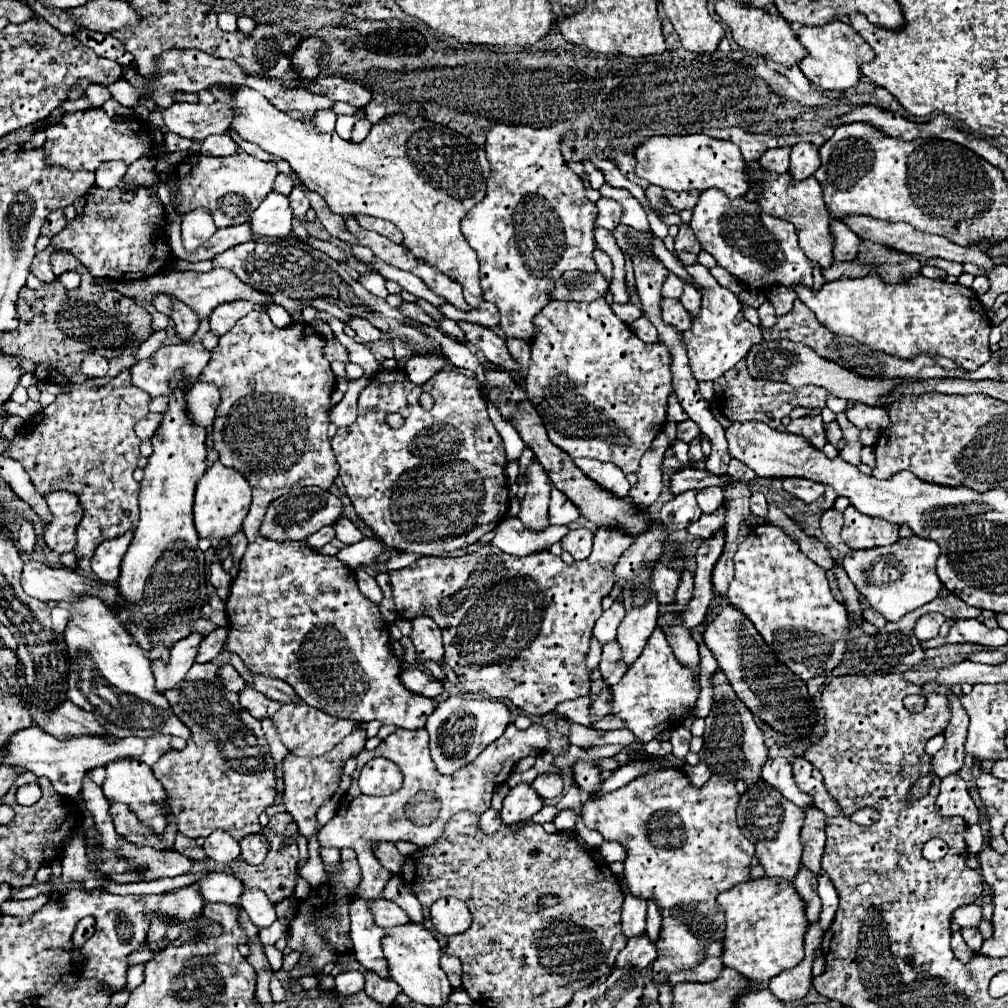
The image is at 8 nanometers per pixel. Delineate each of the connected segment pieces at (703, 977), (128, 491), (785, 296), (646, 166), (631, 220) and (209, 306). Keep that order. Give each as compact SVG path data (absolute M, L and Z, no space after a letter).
M712 943L708 947L708 953L706 953L706 959L694 967L694 969L688 969L688 971L680 971L676 975L670 975L670 983L672 985L678 985L678 983L686 983L686 981L692 981L692 983L706 983L706 981L714 981L720 971L724 969L724 963L722 963L722 943Z
M130 369L120 371L106 385L84 381L82 385L74 385L70 393L60 393L52 405L30 417L16 433L10 447L4 451L6 457L12 457L22 463L38 493L44 495L52 491L70 491L76 493L84 503L84 517L78 525L78 543L74 549L74 553L78 555L80 571L84 575L90 573L90 559L102 541L118 537L128 529L134 529L138 523L140 483L134 481L132 473L136 471L136 463L140 459L140 439L136 439L134 425L148 413L148 403L150 397L132 385Z
M772 285L768 291L766 291L766 297L768 301L774 305L776 309L776 315L786 315L790 309L792 309L792 303L796 299L796 293L792 287L784 287L784 285Z
M684 135L684 137L646 137L636 149L636 175L646 179L650 185L672 191L706 191L720 189L730 199L746 195L750 181L744 173L744 157L740 149L728 141L720 141L708 135Z
M606 183L606 185L602 185L600 193L602 193L604 197L610 197L610 199L618 201L618 203L624 207L624 215L622 215L622 223L624 223L624 225L630 225L630 227L634 227L634 229L638 229L638 231L652 233L652 231L650 231L648 217L646 217L642 205L630 195L630 191L626 191L626 189L616 189L616 187L612 187L612 185Z
M214 269L210 273L196 273L196 271L168 271L168 273L160 273L160 275L154 275L154 277L148 277L148 279L140 279L140 281L128 281L128 283L118 283L114 287L118 293L134 299L134 301L140 301L140 303L146 303L146 305L152 305L152 299L154 295L162 293L162 295L168 295L168 297L174 297L182 303L186 303L200 319L206 319L208 315L212 315L212 311L220 305L220 303L226 303L226 301L238 301L238 299L244 299L244 301L250 301L250 303L256 303L256 305L262 305L266 299L270 299L272 295L266 295L266 293L260 293L248 285L244 285L232 271L228 269Z

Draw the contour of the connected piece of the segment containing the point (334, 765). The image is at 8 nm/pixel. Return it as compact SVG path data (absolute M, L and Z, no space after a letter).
M358 723L358 727L346 735L332 751L320 755L320 757L298 757L298 755L288 755L282 763L284 769L284 807L286 811L296 819L296 825L300 829L300 833L304 837L310 837L314 833L316 827L316 811L322 803L326 803L328 799L332 799L332 795L336 793L338 785L340 785L340 777L342 777L342 769L344 763L350 757L356 757L360 751L364 751L366 745L366 727L362 723Z

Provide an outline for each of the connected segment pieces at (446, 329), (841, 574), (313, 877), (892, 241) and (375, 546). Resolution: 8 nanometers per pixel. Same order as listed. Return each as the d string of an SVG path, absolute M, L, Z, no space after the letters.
M418 299L418 305L422 305L422 303L424 303L424 307L428 309L428 313L430 313L430 315L432 315L432 317L434 317L434 319L438 321L440 325L440 330L444 334L448 336L456 337L458 338L457 340L461 342L465 342L464 332L460 329L460 327L457 325L455 321L452 321L446 318L445 316L443 316L440 313L440 311L438 311L438 309L434 309L434 307L430 305L430 303L426 303L426 301L420 301L420 299Z
M836 565L836 569L834 569L834 575L836 575L836 579L838 579L838 587L840 587L842 595L846 597L846 609L848 609L848 615L850 615L850 617L860 617L858 591L854 589L854 585L852 585L852 581L848 579L846 571L844 571L840 565Z
M318 825L316 827L316 833L312 835L312 839L308 839L308 853L310 853L310 857L308 857L308 861L306 861L306 865L304 867L300 867L300 871L298 871L298 875L302 877L302 879L306 879L312 887L316 887L316 885L320 885L324 879L326 879L326 871L324 871L324 865L322 865L322 859L320 859L320 853L318 853L318 831L320 831L320 827L322 825Z
M842 215L842 221L864 241L874 241L874 243L882 243L890 249L896 249L896 251L904 251L904 253L910 253L910 255L922 255L924 259L930 259L930 257L940 257L940 259L946 259L946 261L958 261L958 263L974 263L978 267L984 267L984 269L990 269L992 267L992 259L976 249L976 247L960 247L944 237L938 237L938 235L926 235L926 233L920 233L916 231L912 225L906 225L906 223L890 223L890 221L878 221L874 217L866 217L866 215Z
M362 539L354 545L340 549L336 557L342 563L346 563L350 569L356 569L360 565L372 563L372 559L376 559L384 551L386 551L386 547L384 547L384 543L380 543L380 539Z

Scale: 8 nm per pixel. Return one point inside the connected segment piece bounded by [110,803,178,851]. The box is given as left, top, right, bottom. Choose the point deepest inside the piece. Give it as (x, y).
(127, 826)

